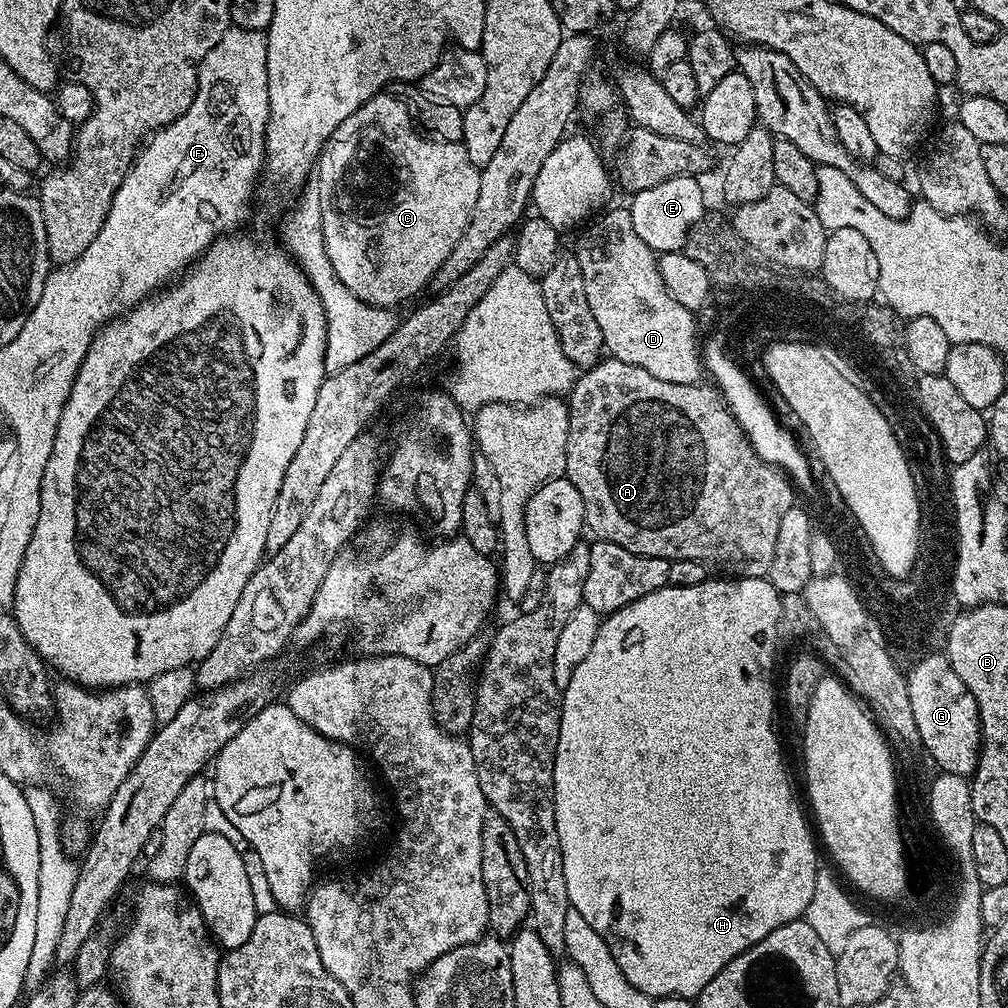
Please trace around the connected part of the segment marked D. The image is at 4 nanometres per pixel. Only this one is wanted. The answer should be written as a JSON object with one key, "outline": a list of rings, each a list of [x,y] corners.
{"outline":[[[624,207],[607,212],[593,219],[579,233],[581,236],[577,238],[574,249],[576,261],[578,266],[582,266],[586,282],[586,302],[590,302],[590,311],[598,321],[598,330],[602,330],[607,355],[614,360],[630,362],[630,366],[642,366],[642,370],[654,374],[654,378],[662,378],[662,382],[701,383],[702,340],[699,335],[696,337],[697,317],[690,310],[686,310],[682,302],[674,299],[670,290],[666,290],[657,253],[650,246],[646,246],[646,242],[642,242],[638,234],[634,234],[631,211]]]}

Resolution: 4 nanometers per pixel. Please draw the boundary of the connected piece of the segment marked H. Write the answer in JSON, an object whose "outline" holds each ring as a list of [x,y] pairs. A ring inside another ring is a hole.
{"outline":[[[745,576],[745,577],[743,577],[743,578],[716,578],[716,579],[720,579],[720,580],[715,580],[715,578],[709,578],[709,579],[707,579],[707,580],[703,580],[703,581],[702,581],[702,582],[701,582],[701,584],[699,584],[699,585],[698,585],[698,586],[682,586],[682,587],[681,587],[681,588],[673,588],[673,587],[671,587],[671,586],[669,586],[669,587],[666,587],[666,588],[659,588],[659,589],[658,589],[658,590],[654,590],[654,594],[646,594],[646,598],[638,598],[638,602],[634,602],[634,603],[633,603],[633,604],[631,604],[631,605],[630,605],[630,606],[622,606],[622,610],[618,610],[618,611],[617,611],[617,612],[610,612],[610,613],[607,613],[607,615],[605,615],[605,616],[604,616],[604,617],[603,617],[603,619],[601,619],[601,621],[600,621],[600,629],[599,629],[599,630],[598,630],[598,638],[594,638],[594,646],[590,646],[590,654],[586,654],[586,658],[582,658],[582,662],[578,662],[578,666],[577,666],[577,667],[576,667],[576,669],[575,669],[575,670],[574,670],[574,674],[573,674],[573,675],[572,675],[572,677],[571,677],[571,678],[570,678],[570,682],[569,682],[569,683],[568,683],[568,685],[566,685],[566,686],[565,686],[565,688],[563,688],[563,689],[562,689],[562,699],[561,699],[561,702],[560,702],[560,729],[559,729],[559,730],[558,730],[558,746],[557,746],[557,747],[556,747],[556,757],[555,757],[555,758],[554,758],[554,818],[555,818],[555,819],[556,819],[556,825],[557,825],[557,826],[558,826],[558,842],[559,842],[559,843],[560,843],[560,849],[561,849],[561,850],[562,850],[562,870],[566,870],[566,894],[567,894],[567,895],[568,895],[568,902],[569,902],[569,905],[570,905],[570,907],[571,907],[571,908],[573,908],[573,909],[574,909],[574,910],[578,910],[578,914],[582,914],[582,918],[586,918],[586,922],[590,922],[590,926],[594,926],[594,930],[598,930],[598,934],[599,934],[599,935],[600,935],[600,937],[601,937],[601,938],[602,938],[602,939],[603,939],[603,940],[604,940],[604,941],[605,941],[605,942],[606,942],[606,946],[607,946],[607,947],[608,947],[608,949],[609,949],[609,950],[610,950],[610,954],[614,954],[614,962],[618,962],[618,966],[619,966],[619,967],[620,967],[620,969],[621,969],[621,970],[622,970],[622,974],[626,974],[626,978],[627,978],[627,979],[628,979],[628,981],[629,981],[629,982],[630,982],[630,983],[632,983],[632,985],[633,985],[633,986],[634,986],[634,987],[636,987],[636,988],[637,988],[637,989],[638,989],[638,990],[642,990],[642,991],[643,991],[643,992],[645,992],[645,994],[647,994],[647,996],[651,996],[651,997],[653,997],[653,998],[655,998],[655,997],[658,997],[658,996],[687,996],[687,997],[689,997],[689,998],[695,998],[695,997],[697,997],[697,996],[699,996],[699,994],[700,994],[700,991],[701,991],[701,990],[702,990],[702,989],[704,989],[704,987],[705,987],[705,986],[707,986],[707,984],[708,984],[708,983],[709,983],[709,982],[711,982],[711,980],[712,980],[712,979],[713,979],[713,978],[715,978],[715,976],[716,976],[716,975],[717,975],[717,974],[718,974],[718,973],[719,973],[719,972],[720,972],[720,971],[721,971],[721,970],[722,970],[722,969],[723,969],[723,968],[724,968],[724,967],[725,967],[725,966],[726,966],[726,965],[728,965],[728,964],[729,964],[729,963],[730,963],[730,962],[731,962],[731,960],[732,960],[732,959],[734,959],[734,957],[736,957],[736,956],[737,956],[737,955],[738,955],[738,954],[742,954],[742,953],[743,953],[743,952],[745,952],[745,951],[746,951],[746,949],[748,949],[748,948],[749,948],[749,947],[750,947],[750,946],[754,946],[754,945],[755,945],[755,944],[757,944],[757,943],[758,943],[758,942],[762,942],[762,938],[766,938],[766,934],[770,934],[770,933],[771,933],[771,932],[773,932],[773,931],[774,931],[774,930],[778,930],[778,926],[786,926],[786,922],[794,922],[794,921],[795,921],[795,920],[799,920],[799,919],[801,919],[801,917],[803,917],[803,914],[804,914],[804,911],[805,911],[805,910],[806,910],[806,906],[810,906],[810,898],[814,898],[814,886],[815,886],[815,885],[816,885],[816,874],[817,874],[817,871],[818,871],[818,865],[816,865],[816,844],[817,844],[817,841],[816,841],[816,840],[815,840],[815,839],[814,839],[814,832],[813,832],[813,829],[812,829],[812,828],[811,828],[811,827],[810,827],[810,820],[809,820],[809,817],[808,817],[808,816],[807,816],[807,815],[806,815],[806,812],[805,812],[805,816],[806,816],[806,817],[804,817],[804,812],[803,812],[803,810],[802,810],[802,809],[800,809],[800,804],[799,804],[799,802],[798,802],[798,801],[796,801],[796,792],[795,792],[795,790],[794,790],[794,789],[792,789],[792,780],[791,780],[791,778],[790,778],[790,777],[788,777],[788,768],[787,768],[787,766],[786,766],[786,765],[784,765],[784,756],[783,756],[783,754],[782,754],[782,753],[780,753],[780,740],[779,740],[779,738],[778,738],[778,737],[776,737],[776,732],[775,732],[775,728],[776,728],[776,724],[775,724],[775,722],[774,722],[774,721],[772,721],[772,719],[774,719],[774,718],[775,718],[775,716],[776,716],[776,700],[777,700],[777,704],[778,704],[778,688],[777,688],[777,685],[776,685],[776,688],[775,688],[775,686],[774,686],[774,685],[772,685],[772,667],[774,667],[774,666],[775,666],[775,664],[776,664],[776,644],[777,644],[777,645],[778,645],[778,637],[779,637],[779,635],[780,635],[780,602],[781,602],[781,599],[782,599],[782,593],[780,593],[780,592],[779,592],[779,590],[778,590],[778,589],[776,589],[776,587],[774,587],[774,585],[772,585],[772,584],[771,584],[771,582],[769,582],[769,581],[768,581],[768,579],[767,579],[767,578],[761,578],[761,577],[758,577],[758,576]]]}

